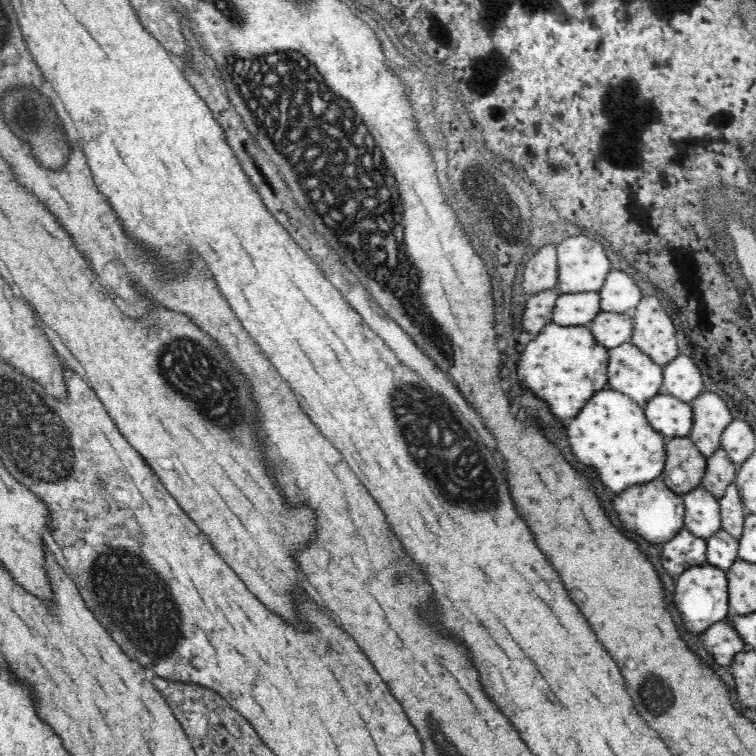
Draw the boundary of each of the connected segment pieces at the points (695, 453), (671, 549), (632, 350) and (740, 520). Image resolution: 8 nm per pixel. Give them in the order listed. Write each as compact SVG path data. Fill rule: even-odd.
M690 437L666 439L666 466L662 480L674 493L686 495L699 487L706 474L707 458Z
M682 529L672 540L664 543L662 562L664 568L676 578L688 568L708 564L706 539L694 536L688 529Z
M632 343L609 349L608 388L623 392L646 406L662 393L664 367L658 366Z
M730 484L719 504L722 529L740 541L748 512L745 510L741 493L735 484Z

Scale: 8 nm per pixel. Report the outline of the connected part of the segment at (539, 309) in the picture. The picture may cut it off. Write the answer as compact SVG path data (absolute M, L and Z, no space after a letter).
M556 289L544 290L528 299L524 310L524 328L530 330L530 334L539 336L542 328L553 323L554 306L559 295Z

